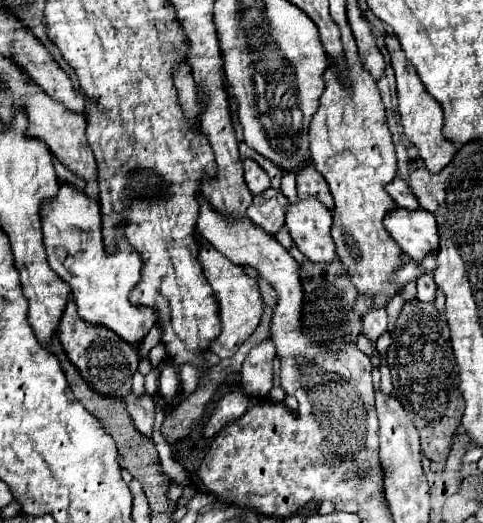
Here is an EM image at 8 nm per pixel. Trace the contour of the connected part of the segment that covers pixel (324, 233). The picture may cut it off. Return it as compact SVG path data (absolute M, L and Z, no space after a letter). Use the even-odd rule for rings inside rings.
M313 198L291 204L285 220L293 242L311 262L333 262L337 258L335 242L331 238L331 224L331 212Z

